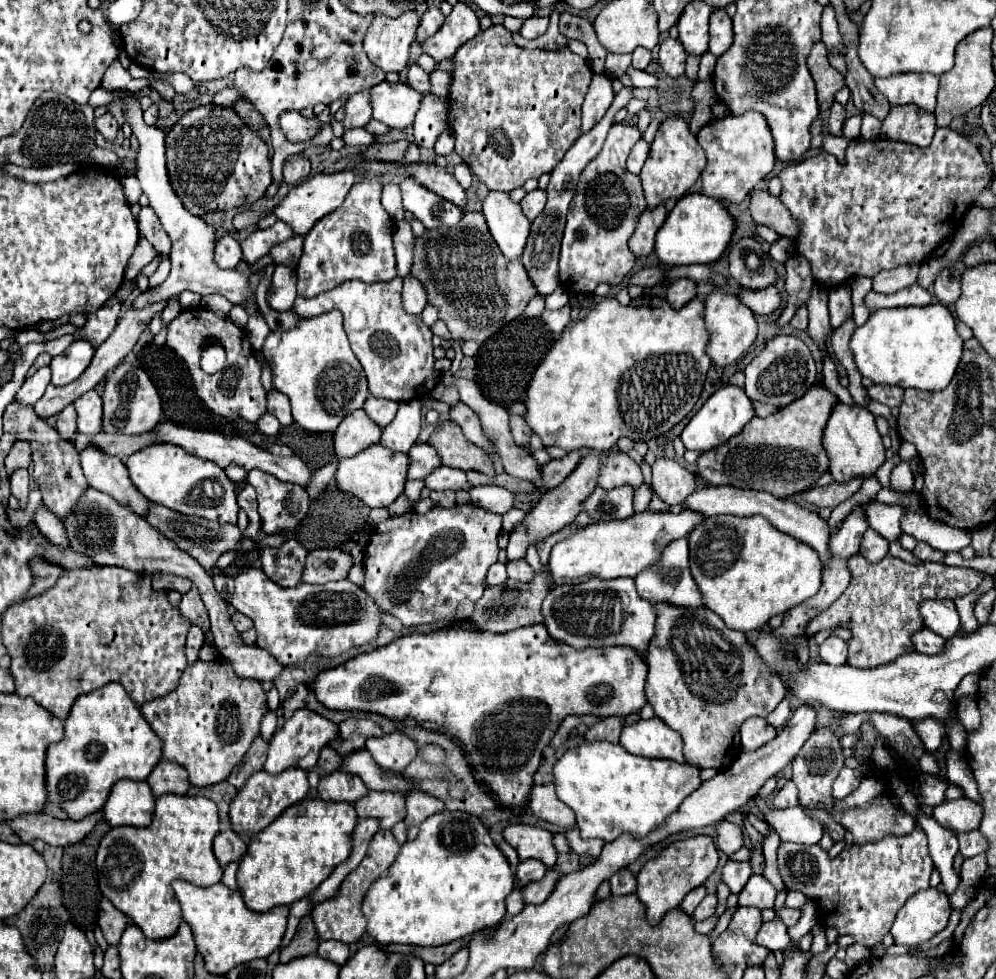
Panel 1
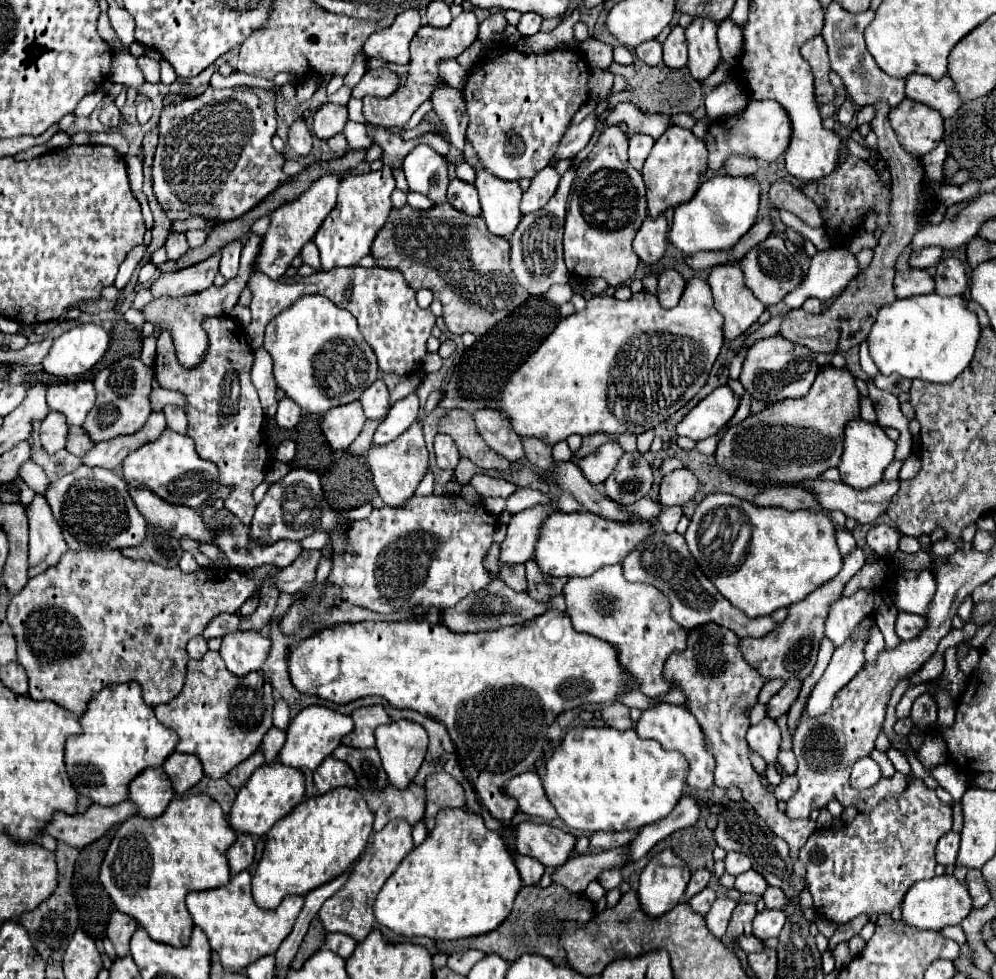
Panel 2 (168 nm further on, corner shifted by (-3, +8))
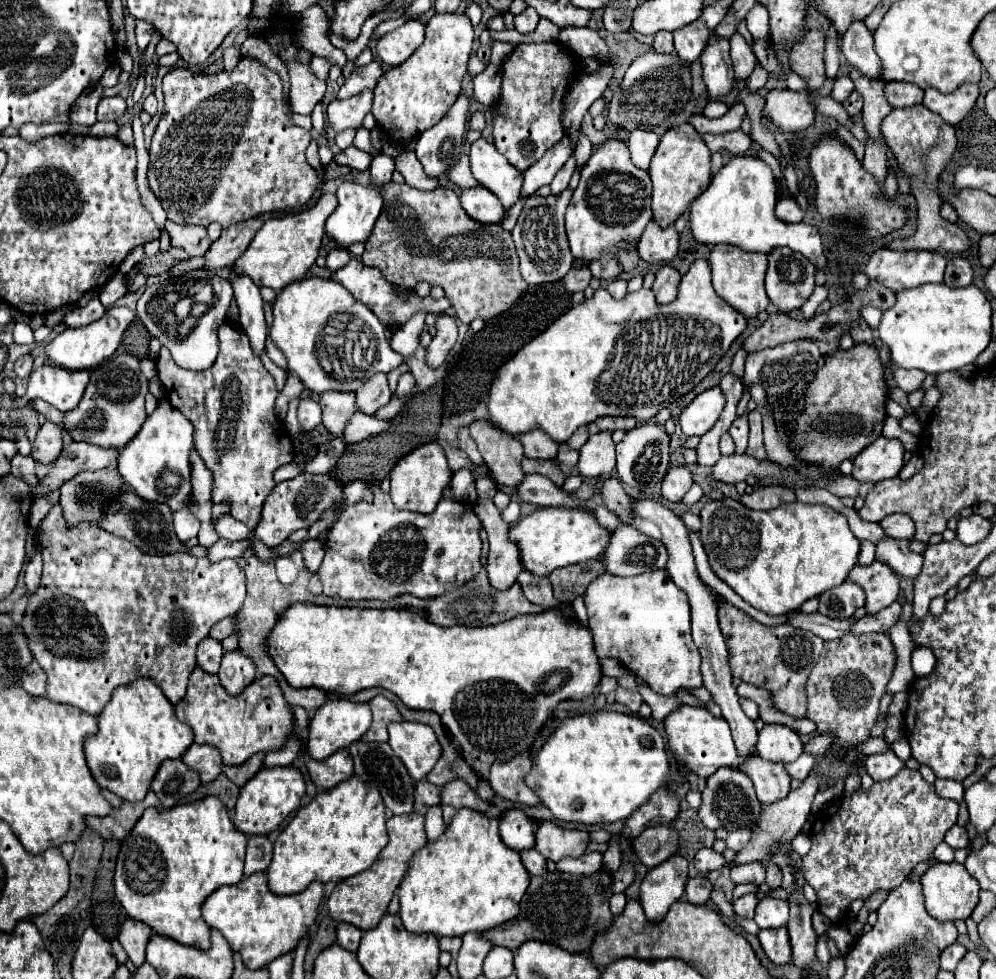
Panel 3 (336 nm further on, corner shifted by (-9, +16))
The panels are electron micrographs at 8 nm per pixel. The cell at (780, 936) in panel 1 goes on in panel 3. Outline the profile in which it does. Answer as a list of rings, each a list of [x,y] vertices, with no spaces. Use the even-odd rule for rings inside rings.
[[[762,898],[756,906],[756,924],[760,928],[782,928],[788,922],[788,902],[776,898]]]

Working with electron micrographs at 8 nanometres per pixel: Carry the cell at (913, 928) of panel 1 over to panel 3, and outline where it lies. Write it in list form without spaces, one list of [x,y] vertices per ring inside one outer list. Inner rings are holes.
[[[936,862],[934,866],[930,866],[924,876],[920,878],[922,884],[922,894],[924,894],[924,902],[926,902],[926,910],[930,916],[934,916],[936,920],[944,922],[944,920],[966,920],[974,906],[978,904],[978,892],[980,886],[976,884],[976,880],[972,880],[972,876],[968,876],[968,870],[964,868],[964,864],[958,862],[950,862],[950,864],[940,864]]]

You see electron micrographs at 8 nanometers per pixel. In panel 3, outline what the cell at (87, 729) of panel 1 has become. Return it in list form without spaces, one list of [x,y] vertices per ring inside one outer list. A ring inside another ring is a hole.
[[[138,678],[116,688],[98,716],[98,732],[84,740],[88,768],[100,788],[118,794],[122,800],[138,802],[150,790],[150,782],[166,758],[180,758],[194,742],[192,728],[180,722],[174,706],[148,678]]]

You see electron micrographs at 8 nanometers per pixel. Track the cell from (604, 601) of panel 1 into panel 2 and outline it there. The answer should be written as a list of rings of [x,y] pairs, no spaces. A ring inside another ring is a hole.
[[[602,566],[592,576],[584,578],[570,578],[564,586],[564,598],[566,598],[566,614],[572,618],[572,626],[576,632],[590,634],[594,638],[600,638],[614,646],[618,654],[618,664],[638,682],[638,688],[648,698],[662,696],[674,688],[672,680],[664,678],[664,664],[670,658],[672,652],[682,652],[686,648],[686,630],[676,624],[670,616],[670,600],[664,596],[658,588],[652,584],[640,584],[640,582],[628,582],[622,576],[622,566]]]

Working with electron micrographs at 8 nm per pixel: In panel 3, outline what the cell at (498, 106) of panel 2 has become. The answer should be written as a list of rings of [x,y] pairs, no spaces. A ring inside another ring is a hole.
[[[544,42],[544,44],[518,44],[514,52],[502,64],[502,90],[496,106],[492,106],[492,136],[496,150],[508,158],[508,162],[524,172],[534,166],[542,154],[552,148],[562,136],[562,112],[564,112],[564,96],[572,82],[578,78],[582,62],[562,48],[558,42]]]

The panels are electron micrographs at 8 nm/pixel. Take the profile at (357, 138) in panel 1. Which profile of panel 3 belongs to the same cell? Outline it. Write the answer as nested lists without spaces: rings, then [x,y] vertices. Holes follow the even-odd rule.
[[[404,150],[394,162],[396,162],[396,170],[404,176],[404,180],[406,180],[408,186],[414,186],[418,190],[434,190],[438,186],[438,180],[430,180],[424,174],[422,164],[416,158],[414,152],[406,152]]]

